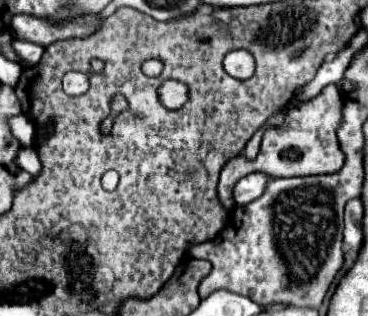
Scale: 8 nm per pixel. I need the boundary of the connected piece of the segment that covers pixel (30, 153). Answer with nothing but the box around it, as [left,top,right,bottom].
[16,147,42,175]

